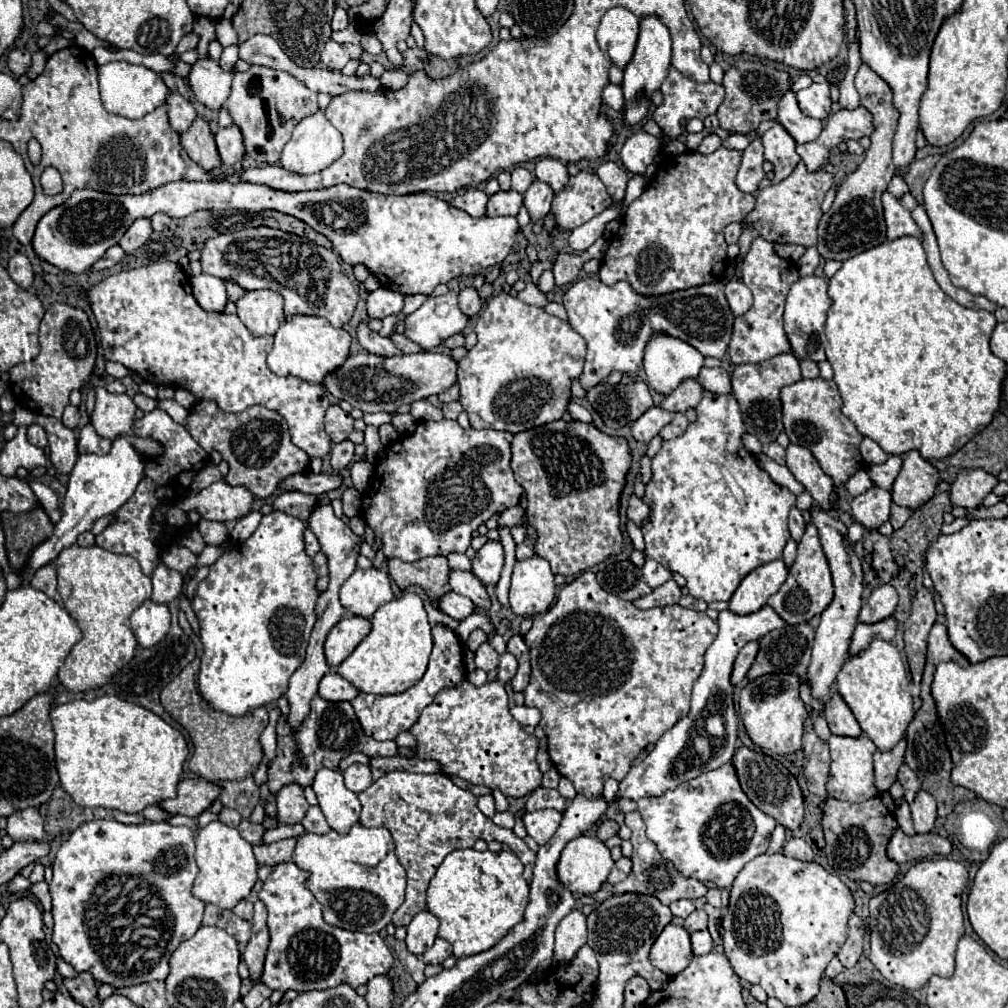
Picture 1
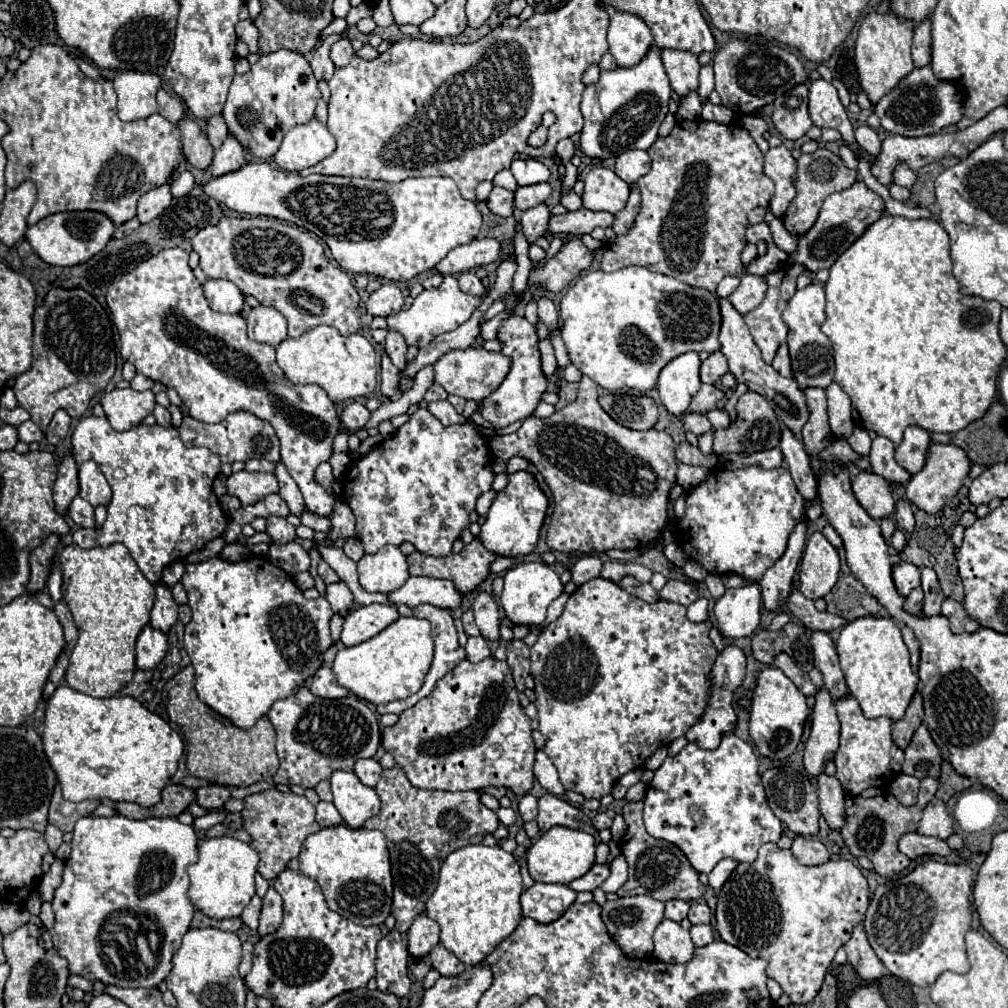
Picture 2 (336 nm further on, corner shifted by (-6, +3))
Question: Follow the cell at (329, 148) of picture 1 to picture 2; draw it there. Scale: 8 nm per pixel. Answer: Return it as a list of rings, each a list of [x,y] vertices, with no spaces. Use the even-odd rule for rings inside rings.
[[[312,118],[308,124],[294,126],[274,154],[276,164],[286,172],[300,172],[318,164],[336,150],[336,140],[324,124]]]

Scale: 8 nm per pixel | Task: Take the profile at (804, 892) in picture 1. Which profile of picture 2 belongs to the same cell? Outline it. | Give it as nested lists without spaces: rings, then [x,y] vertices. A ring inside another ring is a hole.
[[[768,842],[758,850],[754,862],[738,864],[718,892],[716,930],[724,942],[744,950],[748,956],[768,960],[766,974],[782,986],[794,1004],[806,1004],[818,994],[833,965],[836,950],[850,940],[852,928],[864,920],[868,902],[868,882],[854,862],[828,860],[820,866],[804,866],[790,850],[782,850],[778,844]]]

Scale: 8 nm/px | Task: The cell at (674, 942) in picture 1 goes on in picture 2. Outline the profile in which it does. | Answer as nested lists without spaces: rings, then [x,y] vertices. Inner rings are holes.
[[[662,920],[654,932],[654,956],[662,962],[688,962],[692,958],[694,944],[690,932],[678,922]]]

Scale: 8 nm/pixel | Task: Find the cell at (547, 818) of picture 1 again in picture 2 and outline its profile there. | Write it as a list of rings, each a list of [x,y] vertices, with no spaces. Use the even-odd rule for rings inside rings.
[[[544,794],[538,800],[538,826],[540,830],[548,830],[552,826],[566,826],[566,828],[578,828],[578,816],[580,810],[566,800],[554,796],[554,794]]]

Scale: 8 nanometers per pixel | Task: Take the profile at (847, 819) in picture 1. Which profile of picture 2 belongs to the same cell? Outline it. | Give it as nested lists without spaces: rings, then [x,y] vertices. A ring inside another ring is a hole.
[[[848,796],[846,798],[846,826],[840,830],[852,856],[866,856],[872,860],[880,876],[896,876],[908,864],[908,856],[898,850],[898,840],[906,832],[916,832],[922,810],[916,806],[902,806],[894,796]]]

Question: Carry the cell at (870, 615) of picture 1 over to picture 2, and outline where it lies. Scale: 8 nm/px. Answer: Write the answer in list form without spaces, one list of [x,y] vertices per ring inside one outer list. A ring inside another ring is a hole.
[[[898,564],[894,568],[894,584],[902,596],[920,586],[920,570],[914,564]]]

